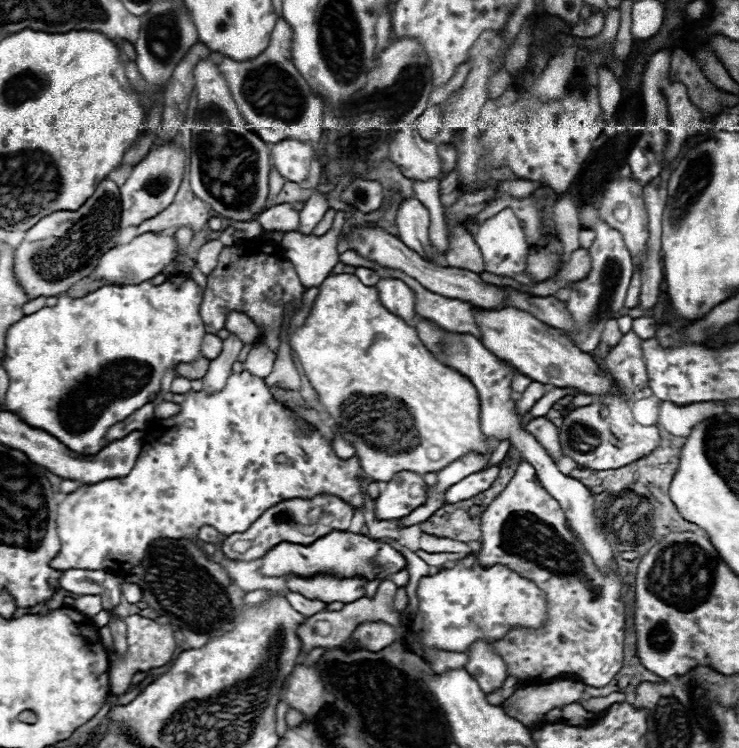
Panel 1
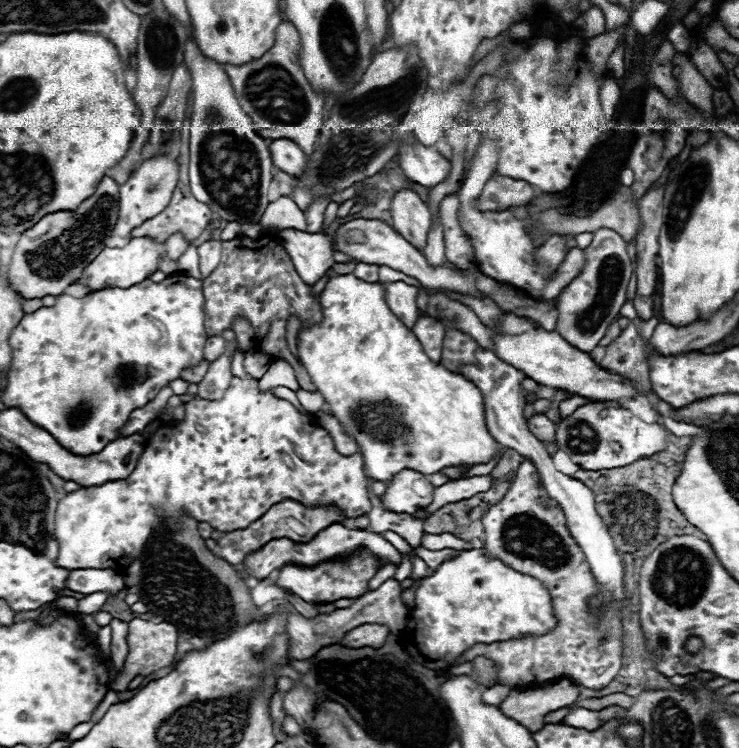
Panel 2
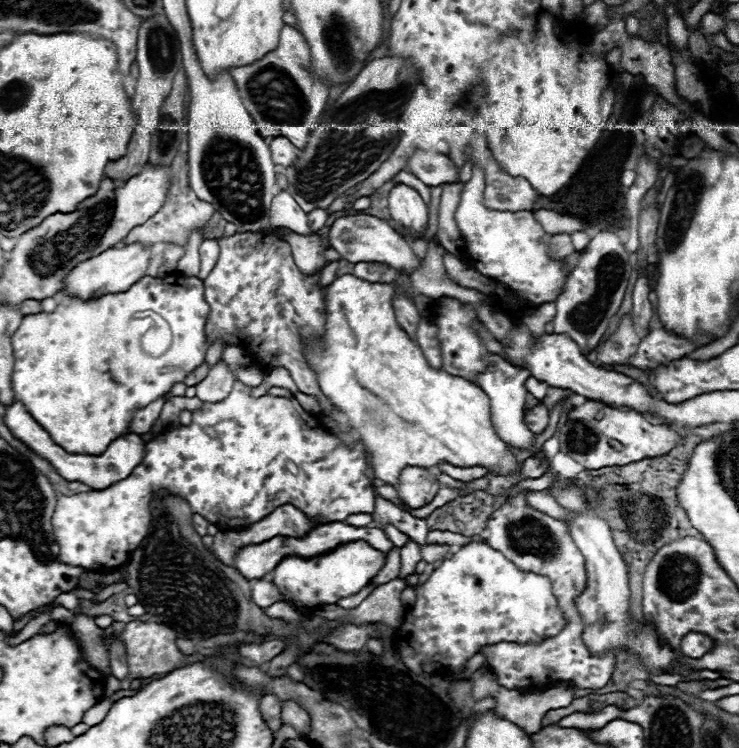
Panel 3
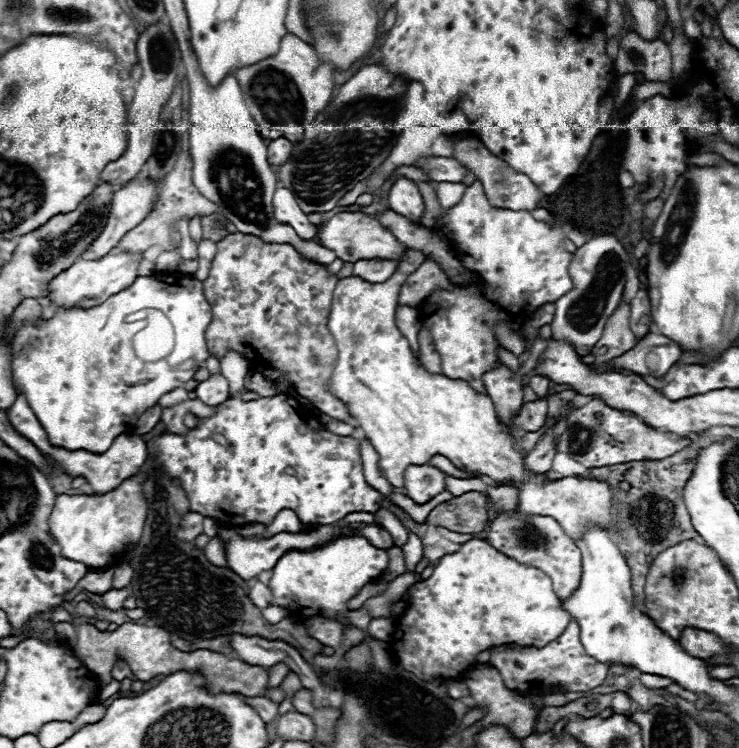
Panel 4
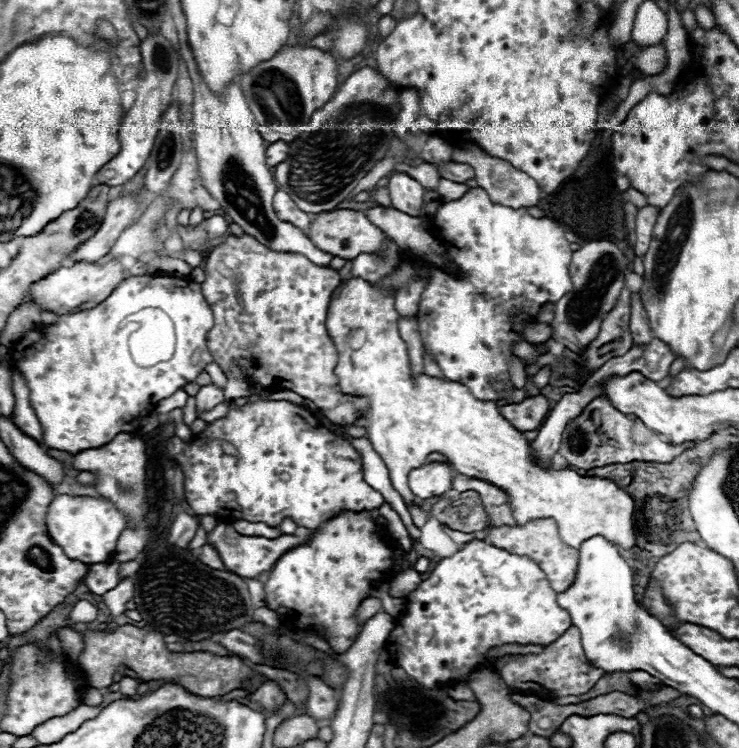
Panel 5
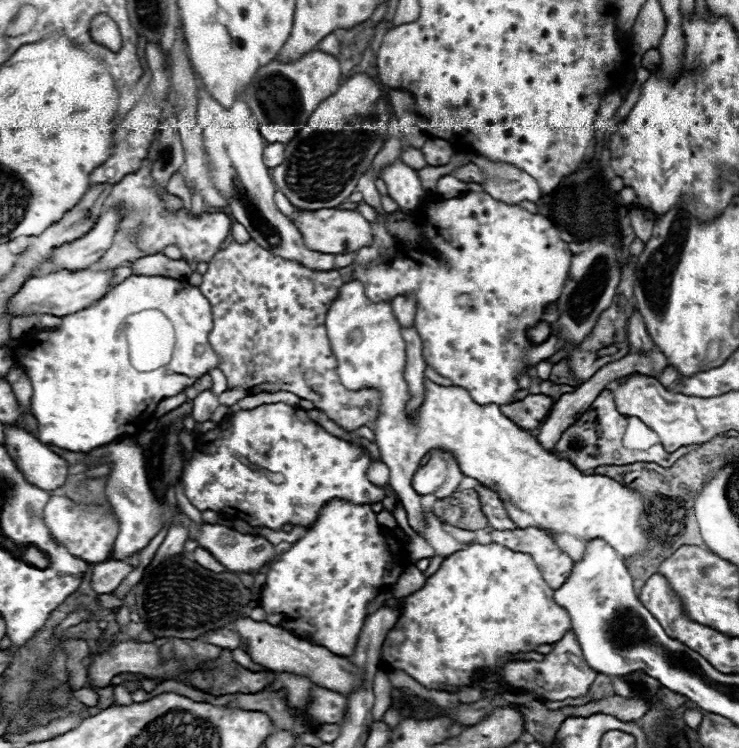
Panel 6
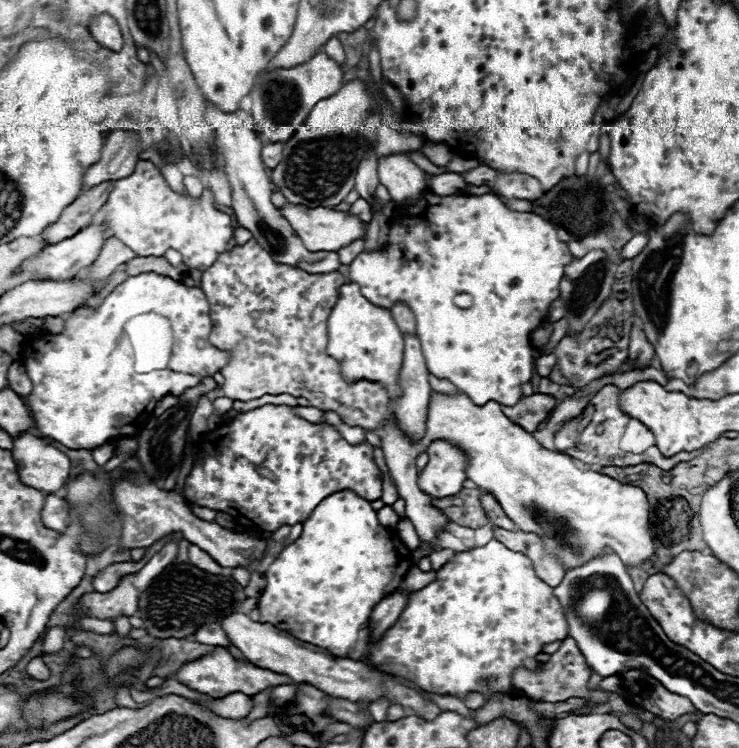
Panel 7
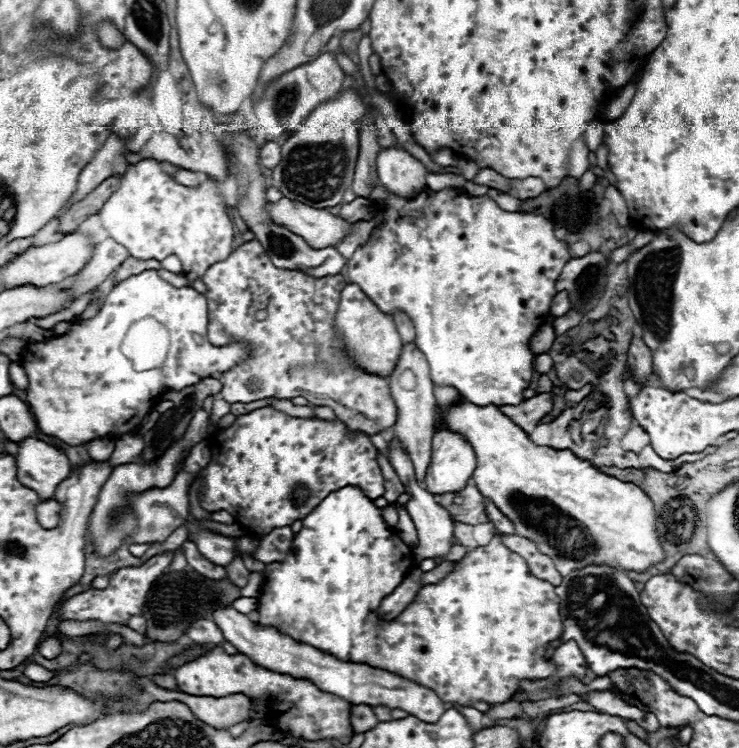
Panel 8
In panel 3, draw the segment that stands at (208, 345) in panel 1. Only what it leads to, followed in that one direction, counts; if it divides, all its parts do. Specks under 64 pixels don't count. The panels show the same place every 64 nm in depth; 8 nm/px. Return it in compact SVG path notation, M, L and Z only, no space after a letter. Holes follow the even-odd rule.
M210 342L210 346L208 346L208 352L206 352L206 364L216 364L220 358L222 358L222 352L224 352L224 344L222 342Z

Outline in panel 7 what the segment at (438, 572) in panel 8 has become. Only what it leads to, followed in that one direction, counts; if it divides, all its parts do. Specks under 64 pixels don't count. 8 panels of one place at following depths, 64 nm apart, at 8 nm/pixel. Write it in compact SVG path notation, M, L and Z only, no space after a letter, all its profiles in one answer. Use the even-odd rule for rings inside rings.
M412 566L412 568L408 570L408 574L404 576L404 580L400 582L398 590L416 592L416 590L424 588L426 584L430 584L434 578L436 578L436 572L434 572L434 570L432 570L432 572L422 572L422 570L418 570L416 566Z

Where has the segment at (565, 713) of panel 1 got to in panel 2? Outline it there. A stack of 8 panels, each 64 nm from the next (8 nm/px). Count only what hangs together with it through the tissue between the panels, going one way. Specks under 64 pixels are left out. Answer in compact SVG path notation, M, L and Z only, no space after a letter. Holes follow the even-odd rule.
M609 706L600 711L586 710L586 708L572 708L564 716L562 722L566 726L574 726L574 728L596 730L596 728L600 728L602 724L605 724L612 718L616 718L616 706Z

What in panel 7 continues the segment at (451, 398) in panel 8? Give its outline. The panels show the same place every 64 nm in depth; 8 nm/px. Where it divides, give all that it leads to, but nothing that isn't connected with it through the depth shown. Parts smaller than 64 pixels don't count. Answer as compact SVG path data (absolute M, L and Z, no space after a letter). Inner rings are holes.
M428 374L428 380L430 380L430 386L434 388L434 390L438 390L438 392L446 392L446 394L454 394L458 388L452 384L452 382L448 382L448 380L440 380L440 378L436 378L436 376L432 376L432 374Z

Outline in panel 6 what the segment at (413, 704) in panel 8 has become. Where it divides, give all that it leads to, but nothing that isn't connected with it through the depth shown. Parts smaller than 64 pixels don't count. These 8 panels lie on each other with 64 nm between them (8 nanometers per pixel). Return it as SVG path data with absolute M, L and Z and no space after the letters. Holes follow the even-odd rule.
M240 618L230 626L230 630L238 632L246 640L248 654L252 656L252 660L256 664L266 666L272 672L290 672L290 674L308 676L314 684L324 686L334 692L340 692L340 694L352 692L352 688L358 684L358 670L346 658L336 656L322 646L314 646L302 638L296 638L294 634L286 632L284 628L272 626L268 622L254 622L250 618Z

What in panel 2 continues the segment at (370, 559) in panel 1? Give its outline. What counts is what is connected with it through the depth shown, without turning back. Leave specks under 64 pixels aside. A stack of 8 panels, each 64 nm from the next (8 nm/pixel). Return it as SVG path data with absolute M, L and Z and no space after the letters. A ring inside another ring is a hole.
M332 524L326 530L318 532L308 544L294 544L292 540L272 540L264 548L260 548L252 556L248 556L244 560L244 566L246 566L246 570L252 576L256 576L256 578L268 578L270 572L280 570L286 564L318 566L320 562L328 562L328 560L336 560L336 558L346 558L352 552L356 552L358 548L368 548L380 560L380 566L384 566L384 564L396 564L398 566L402 562L400 552L388 540L384 540L380 534L374 534L374 532L368 532L368 530L348 530L346 526Z

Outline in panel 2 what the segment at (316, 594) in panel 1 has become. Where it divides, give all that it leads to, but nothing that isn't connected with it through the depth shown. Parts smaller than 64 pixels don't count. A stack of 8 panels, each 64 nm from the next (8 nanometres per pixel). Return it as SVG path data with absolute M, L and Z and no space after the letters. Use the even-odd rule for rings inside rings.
M364 550L358 556L352 556L348 562L326 562L314 568L302 568L302 566L284 566L278 576L278 586L300 596L306 602L324 604L324 602L336 602L340 598L360 598L364 592L368 592L368 580L376 574L380 562L374 554Z

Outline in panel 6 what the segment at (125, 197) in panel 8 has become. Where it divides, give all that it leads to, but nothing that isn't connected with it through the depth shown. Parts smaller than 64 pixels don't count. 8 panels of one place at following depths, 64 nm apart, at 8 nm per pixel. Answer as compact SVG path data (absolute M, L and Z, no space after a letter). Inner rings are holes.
M144 160L142 168L130 176L126 176L124 180L120 180L118 184L112 186L112 192L108 196L108 206L122 206L124 210L124 222L126 224L144 224L144 230L140 234L138 246L146 252L146 254L158 254L162 252L168 244L178 244L178 248L182 250L184 260L196 260L196 262L210 262L210 258L220 250L220 244L228 238L232 222L226 214L222 212L214 212L214 214L202 214L200 218L194 218L190 214L186 214L184 210L176 212L176 214L168 214L164 208L164 202L158 198L158 194L152 188L152 166Z

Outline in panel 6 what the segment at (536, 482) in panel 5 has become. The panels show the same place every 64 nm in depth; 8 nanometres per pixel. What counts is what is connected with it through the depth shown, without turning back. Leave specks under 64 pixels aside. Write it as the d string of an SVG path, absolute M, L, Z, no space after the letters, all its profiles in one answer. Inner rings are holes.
M358 280L346 282L340 286L336 300L332 302L328 314L326 314L326 330L330 338L332 352L338 360L338 376L340 382L348 390L360 390L360 388L374 388L380 394L380 408L378 418L372 424L374 430L374 444L380 450L382 462L390 470L390 486L398 494L410 526L420 534L424 530L424 510L420 506L420 496L412 488L412 476L420 468L420 460L436 448L448 450L464 476L470 476L478 480L480 484L496 490L506 506L508 516L518 528L528 526L542 526L552 530L552 536L562 552L572 556L574 562L578 562L584 554L584 548L590 540L602 538L608 542L616 552L620 552L622 558L630 558L642 550L646 550L648 534L640 526L640 516L644 516L644 502L638 492L618 484L616 480L608 476L598 474L582 474L572 462L558 458L552 452L546 452L534 436L530 436L526 430L518 428L512 420L508 420L496 404L476 404L470 394L460 386L438 386L432 380L424 380L424 400L422 406L414 416L408 416L406 402L412 398L408 384L404 380L404 368L406 368L406 346L400 334L400 324L396 324L396 316L392 316L392 304L372 304L368 296L364 294L364 284Z

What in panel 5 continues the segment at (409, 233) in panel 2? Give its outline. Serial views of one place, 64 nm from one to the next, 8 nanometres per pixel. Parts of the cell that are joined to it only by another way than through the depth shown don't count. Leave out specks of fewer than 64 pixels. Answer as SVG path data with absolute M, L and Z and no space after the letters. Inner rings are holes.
M396 172L388 182L388 192L392 200L392 208L408 214L418 216L424 200L424 188L404 172Z

